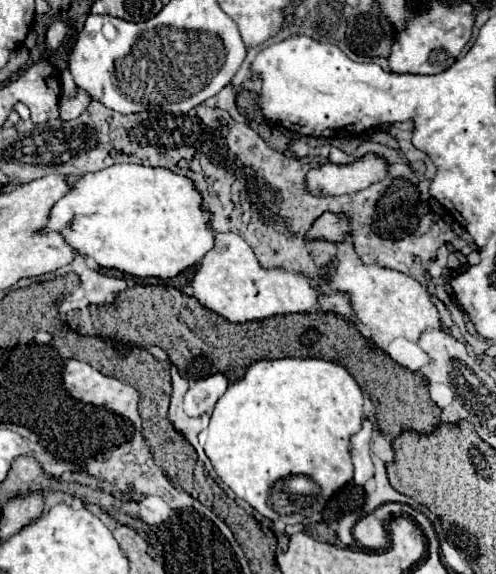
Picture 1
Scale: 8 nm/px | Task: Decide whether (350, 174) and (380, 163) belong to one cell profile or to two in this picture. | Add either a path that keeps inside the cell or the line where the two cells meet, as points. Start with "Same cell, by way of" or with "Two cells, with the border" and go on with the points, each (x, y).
Same cell, by way of (365, 173)

